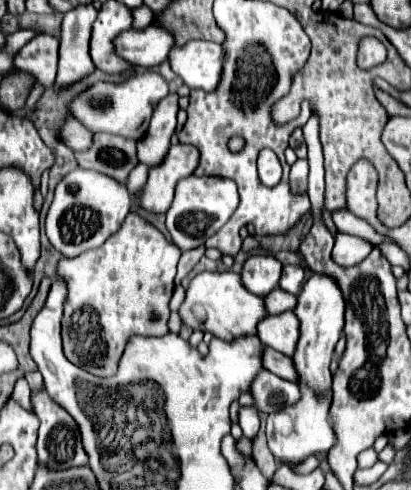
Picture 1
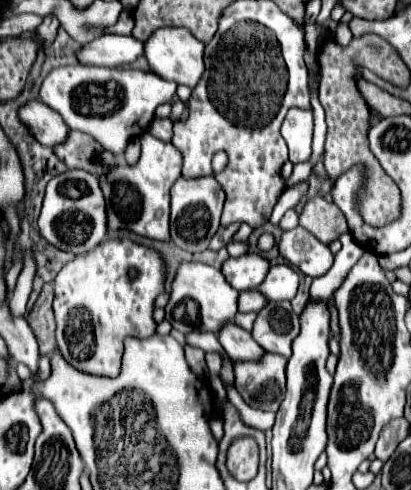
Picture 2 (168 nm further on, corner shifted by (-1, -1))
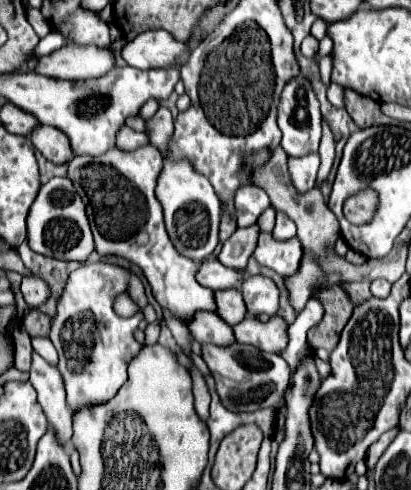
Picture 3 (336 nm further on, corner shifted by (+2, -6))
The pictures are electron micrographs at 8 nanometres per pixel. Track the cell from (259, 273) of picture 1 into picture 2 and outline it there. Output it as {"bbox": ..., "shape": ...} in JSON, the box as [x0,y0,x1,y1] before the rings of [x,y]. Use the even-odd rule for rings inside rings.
{"bbox":[221,253,269,291],"shape":[[[247,253],[237,259],[229,257],[221,265],[221,273],[225,275],[227,283],[237,291],[257,289],[259,283],[263,283],[267,271],[269,271],[269,261],[257,253]]]}

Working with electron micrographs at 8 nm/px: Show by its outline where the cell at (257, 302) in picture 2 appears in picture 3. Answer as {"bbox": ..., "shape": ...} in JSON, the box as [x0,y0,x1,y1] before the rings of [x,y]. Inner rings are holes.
{"bbox":[216,288,248,326],"shape":[[[234,288],[216,292],[216,306],[218,306],[220,318],[224,318],[232,326],[244,320],[244,316],[248,314],[248,310],[244,308],[244,298],[240,296],[240,290],[234,290]]]}

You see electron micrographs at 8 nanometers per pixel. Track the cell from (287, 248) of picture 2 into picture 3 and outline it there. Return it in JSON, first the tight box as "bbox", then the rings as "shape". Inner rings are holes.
{"bbox":[254,232,302,278],"shape":[[[262,232],[258,238],[258,246],[254,250],[254,258],[258,260],[258,264],[272,268],[288,278],[300,270],[302,244],[296,236],[286,242],[278,242],[270,234]]]}

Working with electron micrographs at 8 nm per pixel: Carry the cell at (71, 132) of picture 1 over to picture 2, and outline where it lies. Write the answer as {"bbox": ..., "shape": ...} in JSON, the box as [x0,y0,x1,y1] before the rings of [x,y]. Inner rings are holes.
{"bbox":[19,101,69,145],"shape":[[[27,101],[21,105],[19,119],[41,145],[59,145],[69,133],[61,115],[41,101]]]}

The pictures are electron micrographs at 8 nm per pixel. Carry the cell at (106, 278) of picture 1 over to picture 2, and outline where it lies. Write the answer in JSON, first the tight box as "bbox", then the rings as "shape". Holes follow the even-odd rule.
{"bbox":[53,239,165,375],"shape":[[[129,239],[107,241],[69,261],[53,281],[57,345],[63,359],[89,375],[119,375],[125,337],[145,339],[155,335],[153,301],[165,291],[163,281],[165,265],[161,255]],[[131,267],[139,269],[139,277],[133,281],[127,277]]]}

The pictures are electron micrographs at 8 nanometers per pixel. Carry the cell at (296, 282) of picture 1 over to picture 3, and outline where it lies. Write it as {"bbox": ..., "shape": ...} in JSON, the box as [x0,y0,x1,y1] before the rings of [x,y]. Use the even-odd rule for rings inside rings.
{"bbox":[242,276,280,316],"shape":[[[250,276],[242,284],[242,296],[250,316],[276,314],[280,308],[280,288],[268,276]]]}

